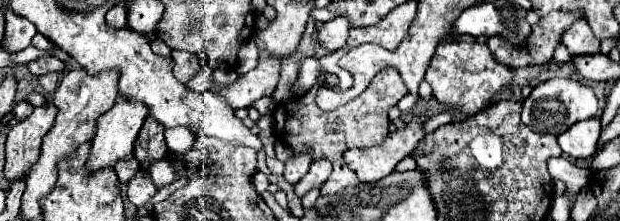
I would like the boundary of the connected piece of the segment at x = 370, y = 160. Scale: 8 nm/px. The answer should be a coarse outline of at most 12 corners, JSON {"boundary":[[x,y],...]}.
{"boundary":[[424,117],[380,145],[348,149],[346,165],[364,183],[384,179],[424,139]]}

